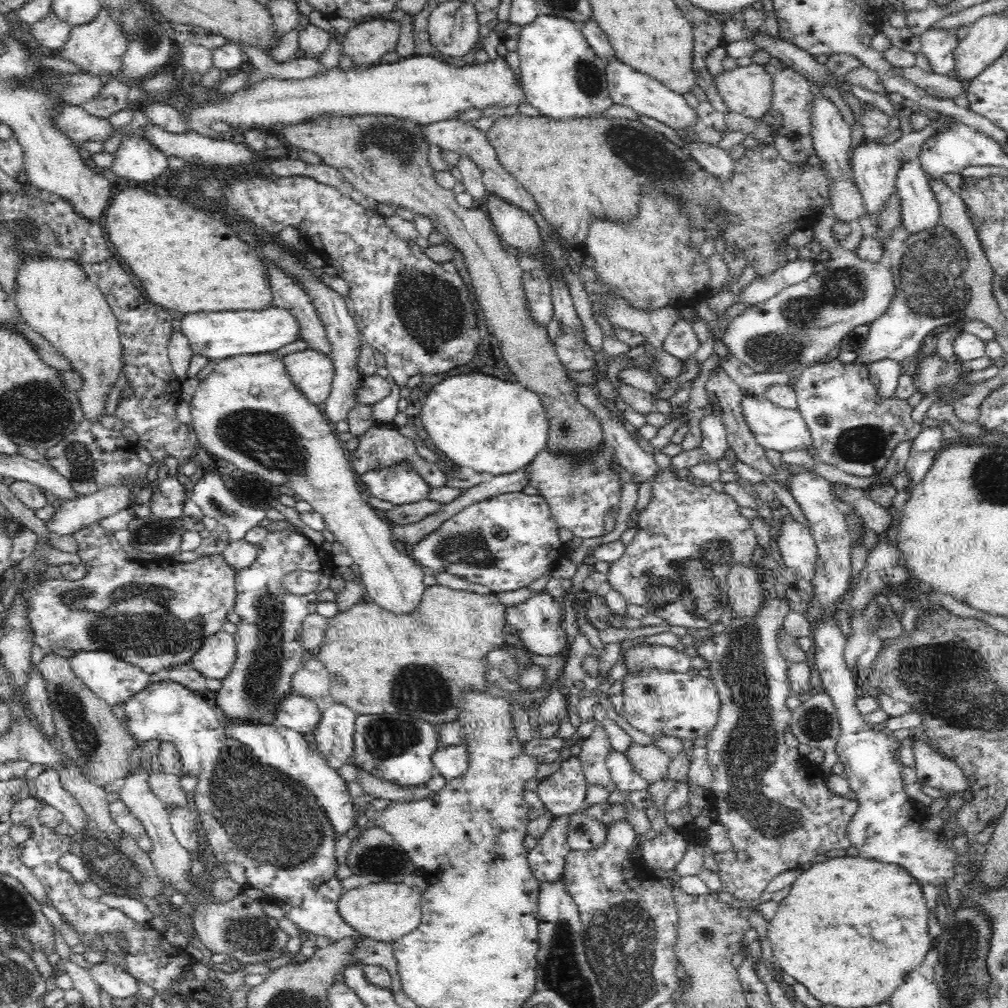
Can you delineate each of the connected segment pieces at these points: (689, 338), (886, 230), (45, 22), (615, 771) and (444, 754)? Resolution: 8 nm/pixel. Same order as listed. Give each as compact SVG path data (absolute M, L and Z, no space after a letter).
M683 317L674 323L663 344L664 351L683 362L694 358L695 352L701 345L692 325Z
M892 192L886 208L880 214L872 214L872 216L864 216L861 228L864 237L872 237L879 240L880 237L891 235L893 230L901 222L900 201L897 194Z
M50 8L50 12L39 22L28 25L29 32L36 41L36 45L42 49L58 49L69 39L73 29Z
M610 751L606 759L611 781L618 791L634 792L645 789L650 782L646 782L630 763L625 753Z
M465 744L439 746L432 754L436 773L444 775L447 780L461 776L470 766L470 757Z

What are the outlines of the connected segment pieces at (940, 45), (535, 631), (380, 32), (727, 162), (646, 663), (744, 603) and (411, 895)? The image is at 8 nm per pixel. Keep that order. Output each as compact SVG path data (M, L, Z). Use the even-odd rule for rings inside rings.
M930 26L921 35L920 52L926 56L933 73L951 74L954 70L954 52L958 46L955 29L942 30Z
M542 590L520 604L508 606L506 626L504 626L505 636L517 636L528 652L542 654L542 656L556 656L560 652L566 652L566 633L560 623L561 616L565 614L562 604Z
M384 18L356 22L339 39L355 66L376 66L384 54L396 50L398 36L400 22Z
M684 128L684 130L676 130L678 135L682 135L684 139L684 147L696 163L700 164L708 174L711 174L718 180L730 180L734 176L735 160L730 157L726 150L714 146L713 144L704 144L695 140L698 129Z
M649 644L635 645L625 652L625 663L628 674L640 674L646 669L662 669L662 672L687 673L692 670L692 657L678 651L674 647Z
M731 565L727 579L729 605L734 617L744 618L758 614L764 600L758 578L750 565Z
M376 882L368 886L344 891L338 900L340 917L364 937L392 944L421 924L421 891L418 887L406 886L404 883Z

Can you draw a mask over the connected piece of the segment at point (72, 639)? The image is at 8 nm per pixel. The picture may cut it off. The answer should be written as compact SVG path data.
M98 521L82 527L80 530L71 534L78 545L77 555L81 558L83 564L88 569L88 574L80 580L66 580L64 578L42 579L37 585L34 585L26 594L27 612L31 628L34 630L34 642L38 644L43 652L50 653L58 648L68 648L68 650L106 650L123 657L124 661L130 662L149 675L154 674L162 669L171 669L174 667L188 667L190 660L198 649L202 646L204 638L210 637L216 632L222 631L224 622L228 622L228 614L234 610L234 602L236 602L236 569L230 567L226 563L226 559L221 554L210 554L200 556L193 562L180 563L175 560L130 560L126 558L126 553L122 549L122 545L118 543L113 532L106 531L100 526Z

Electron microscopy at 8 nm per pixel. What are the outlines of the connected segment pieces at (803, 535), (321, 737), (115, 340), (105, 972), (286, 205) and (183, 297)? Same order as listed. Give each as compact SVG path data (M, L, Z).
M788 517L781 524L777 545L785 565L796 568L799 578L810 581L818 558L818 547L810 529Z
M334 702L321 714L320 722L316 724L312 732L311 741L313 744L317 744L322 756L328 760L329 765L339 768L348 764L348 758L354 754L353 738L356 717L357 714L352 709L338 702Z
M24 257L23 261L20 262L16 281L16 293L10 293L9 297L15 300L17 309L25 322L50 341L60 351L60 354L70 362L73 372L78 372L83 377L85 384L77 393L81 403L80 407L85 419L100 423L100 417L106 414L104 405L108 394L114 389L120 373L124 370L121 334L117 329L118 319L112 312L104 293L96 283L88 278L82 266L70 259Z
M110 962L94 964L89 970L100 989L106 991L112 998L130 998L140 996L138 981L126 971L113 968Z
M260 174L260 176L246 176L246 178L236 178L234 182L230 182L228 188L225 190L225 196L228 206L234 211L236 215L246 218L257 229L257 233L261 236L277 235L280 230L284 230L286 226L294 226L300 230L301 238L309 242L310 251L323 258L326 265L334 266L336 274L342 280L346 281L349 286L349 291L343 296L346 303L346 308L349 310L351 317L354 319L355 325L359 330L359 334L370 347L374 347L374 351L381 352L386 358L387 369L389 376L391 376L398 387L403 388L410 378L416 375L425 374L442 374L448 372L452 368L458 368L466 362L470 362L476 354L478 354L478 344L480 344L480 336L478 336L478 318L476 317L476 310L474 309L474 302L470 298L469 284L466 284L462 276L458 273L458 268L451 261L442 263L434 262L424 252L424 249L418 246L414 239L402 239L390 226L386 224L386 217L380 212L363 207L354 199L348 198L346 195L338 192L338 189L333 186L322 184L306 175L287 175L286 177L269 178Z
M142 187L120 188L105 208L103 223L110 244L138 276L150 302L158 307L187 315L198 311L262 310L273 304L265 264L255 248L244 242L219 217L186 202L184 194L170 192L162 196Z

